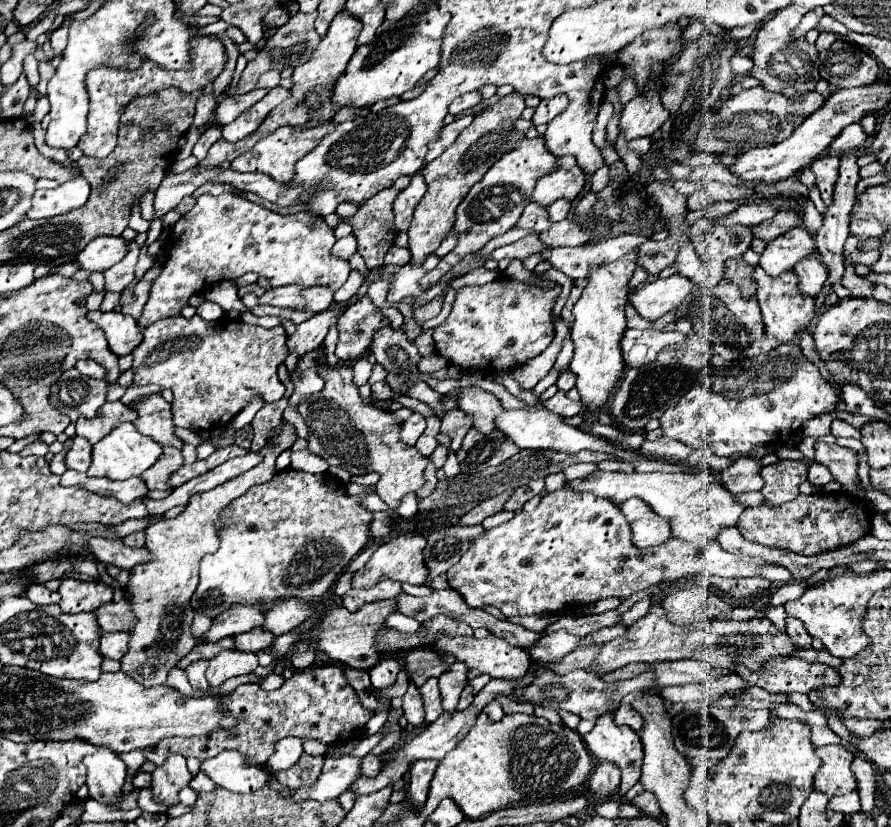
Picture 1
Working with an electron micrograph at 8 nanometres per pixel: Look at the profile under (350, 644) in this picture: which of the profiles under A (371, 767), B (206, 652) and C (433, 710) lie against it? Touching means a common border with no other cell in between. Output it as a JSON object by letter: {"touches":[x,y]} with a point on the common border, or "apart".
{"A":"apart","B":"apart","C":"apart"}

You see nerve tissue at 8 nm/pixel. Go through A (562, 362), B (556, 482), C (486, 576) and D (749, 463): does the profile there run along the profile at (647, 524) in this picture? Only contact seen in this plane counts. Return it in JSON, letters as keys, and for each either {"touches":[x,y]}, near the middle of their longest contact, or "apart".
{"A":"apart","B":"apart","C":{"touches":[631,533]},"D":"apart"}

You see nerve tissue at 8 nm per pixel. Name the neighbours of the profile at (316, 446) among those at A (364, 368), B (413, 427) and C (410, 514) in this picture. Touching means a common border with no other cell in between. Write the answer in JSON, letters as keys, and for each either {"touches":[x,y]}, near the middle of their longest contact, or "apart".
{"A":{"touches":[352,376]},"B":{"touches":[401,440]},"C":{"touches":[402,498]}}

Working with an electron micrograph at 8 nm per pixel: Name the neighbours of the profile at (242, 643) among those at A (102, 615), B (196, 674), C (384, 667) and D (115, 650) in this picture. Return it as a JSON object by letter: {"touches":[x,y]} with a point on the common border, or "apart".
{"A":"apart","B":"apart","C":"apart","D":"apart"}

